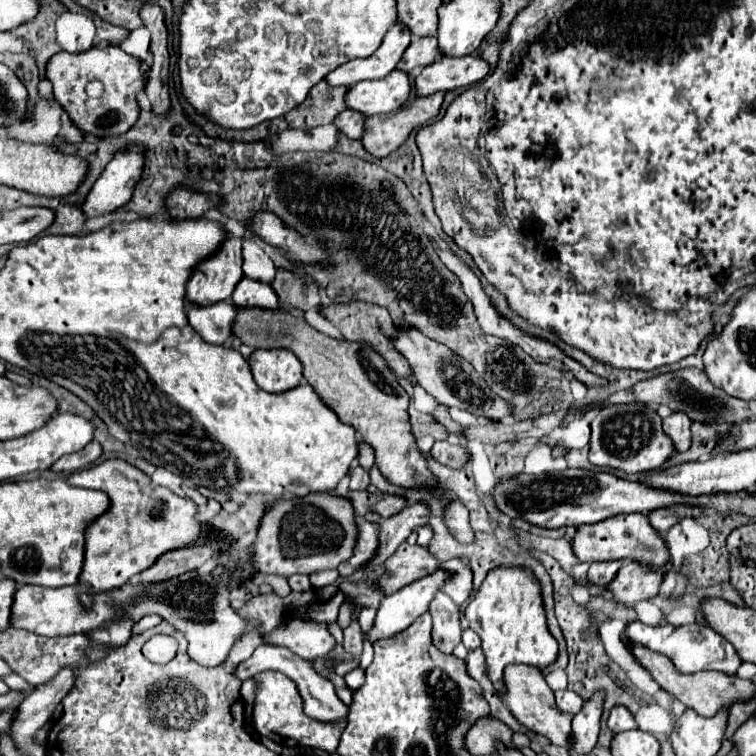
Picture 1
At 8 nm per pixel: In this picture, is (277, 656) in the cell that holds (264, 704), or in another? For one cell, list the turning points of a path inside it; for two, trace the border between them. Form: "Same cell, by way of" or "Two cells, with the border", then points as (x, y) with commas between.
Two cells, with the border (253, 678), (257, 676), (257, 673), (262, 673), (263, 671), (277, 670), (284, 673), (290, 680), (293, 680), (294, 684), (297, 684), (297, 689)

